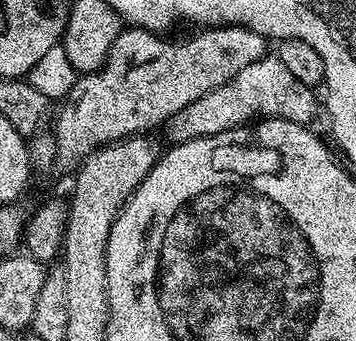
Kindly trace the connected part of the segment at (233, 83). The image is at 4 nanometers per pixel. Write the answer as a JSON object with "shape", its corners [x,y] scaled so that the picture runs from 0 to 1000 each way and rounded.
{"shape":[[[744,161],[730,179],[711,182],[694,199],[680,202],[663,226],[652,226],[629,249],[573,273],[562,287],[539,296],[506,331],[494,331],[475,352],[480,411],[489,419],[514,419],[531,408],[559,408],[576,396],[604,396],[621,384],[649,384],[654,372],[674,372],[699,364],[722,349],[767,346],[820,355],[823,361],[868,364],[871,349],[888,326],[885,270],[860,255],[848,240],[831,238],[820,214],[809,211],[798,185],[770,161]]]}

